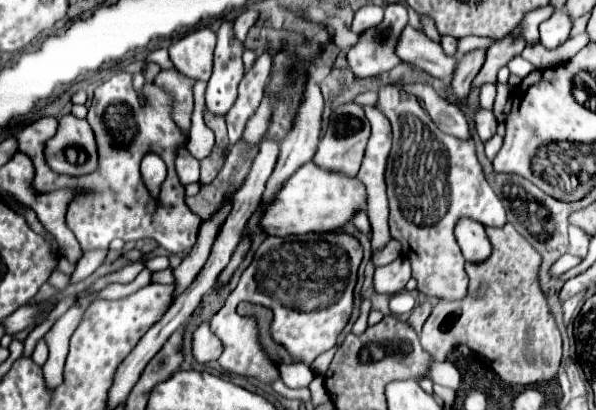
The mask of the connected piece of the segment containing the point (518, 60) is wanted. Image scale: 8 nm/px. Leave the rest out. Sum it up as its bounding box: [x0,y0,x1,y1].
[507,55,535,77]

